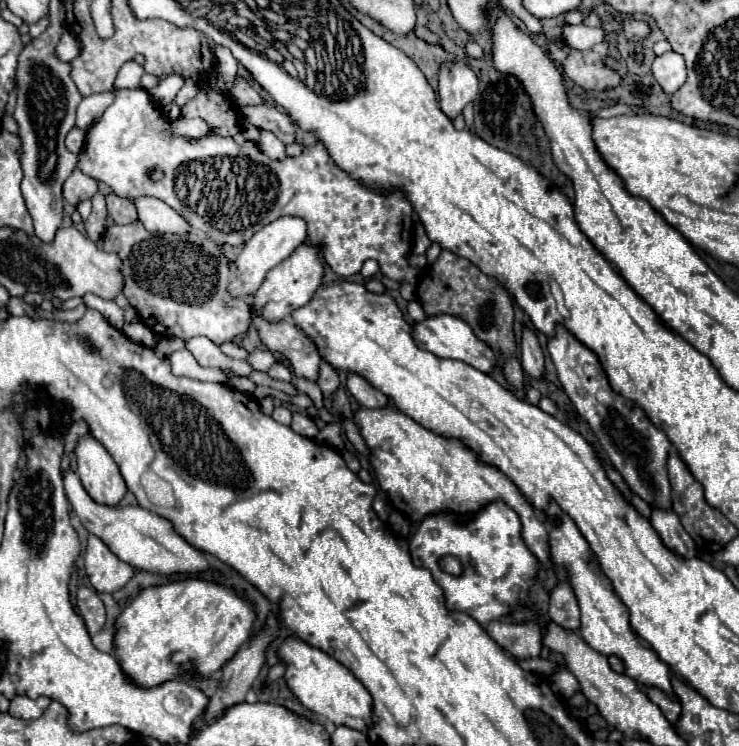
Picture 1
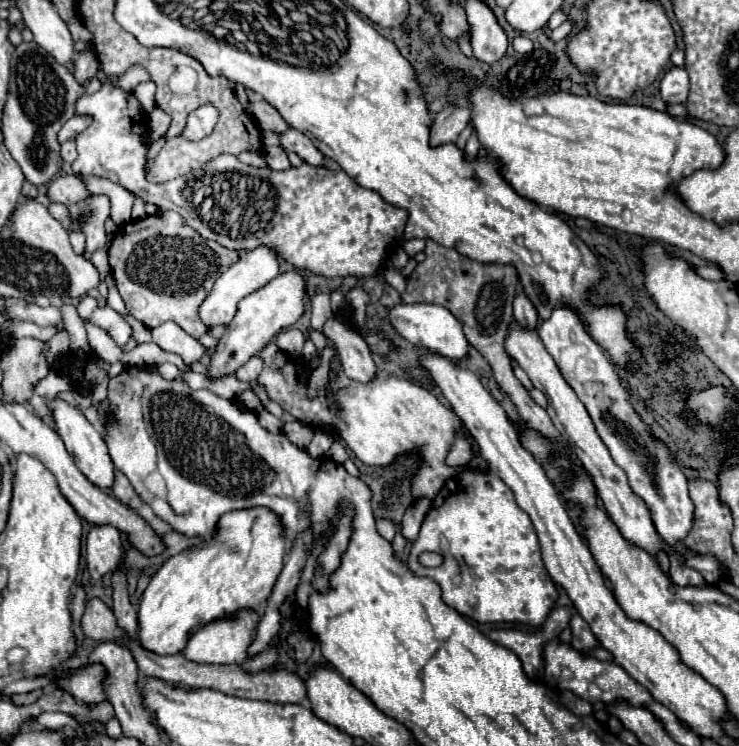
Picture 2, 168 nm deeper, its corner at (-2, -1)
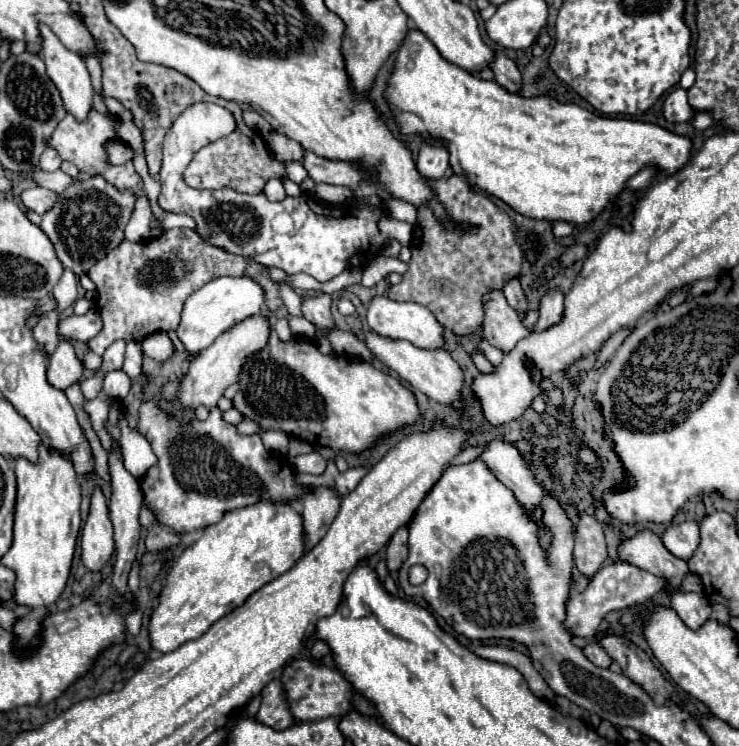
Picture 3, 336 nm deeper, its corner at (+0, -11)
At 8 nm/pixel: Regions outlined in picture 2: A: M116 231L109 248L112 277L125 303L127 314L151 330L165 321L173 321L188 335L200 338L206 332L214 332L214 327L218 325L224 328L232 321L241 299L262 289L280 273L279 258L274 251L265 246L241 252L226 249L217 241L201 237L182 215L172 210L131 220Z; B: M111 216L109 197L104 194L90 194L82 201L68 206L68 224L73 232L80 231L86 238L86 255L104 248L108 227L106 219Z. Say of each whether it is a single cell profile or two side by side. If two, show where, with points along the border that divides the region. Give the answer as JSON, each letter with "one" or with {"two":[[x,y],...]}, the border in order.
{"A":{"two":[[239,252],[237,261],[228,266],[213,281],[197,307],[198,318],[209,330]]},"B":"one"}

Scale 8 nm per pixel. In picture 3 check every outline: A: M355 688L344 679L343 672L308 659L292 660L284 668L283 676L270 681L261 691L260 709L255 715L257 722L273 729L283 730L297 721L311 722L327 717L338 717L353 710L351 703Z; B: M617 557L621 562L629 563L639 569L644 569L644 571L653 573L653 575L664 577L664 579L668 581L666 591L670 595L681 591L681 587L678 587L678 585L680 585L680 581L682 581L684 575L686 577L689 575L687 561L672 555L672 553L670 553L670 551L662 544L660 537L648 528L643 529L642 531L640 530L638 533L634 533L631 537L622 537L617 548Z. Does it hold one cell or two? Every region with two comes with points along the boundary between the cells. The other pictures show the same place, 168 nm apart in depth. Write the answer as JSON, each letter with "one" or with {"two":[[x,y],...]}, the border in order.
{"A":{"two":[[281,678],[280,682],[285,694],[288,710],[295,721]]},"B":"one"}

